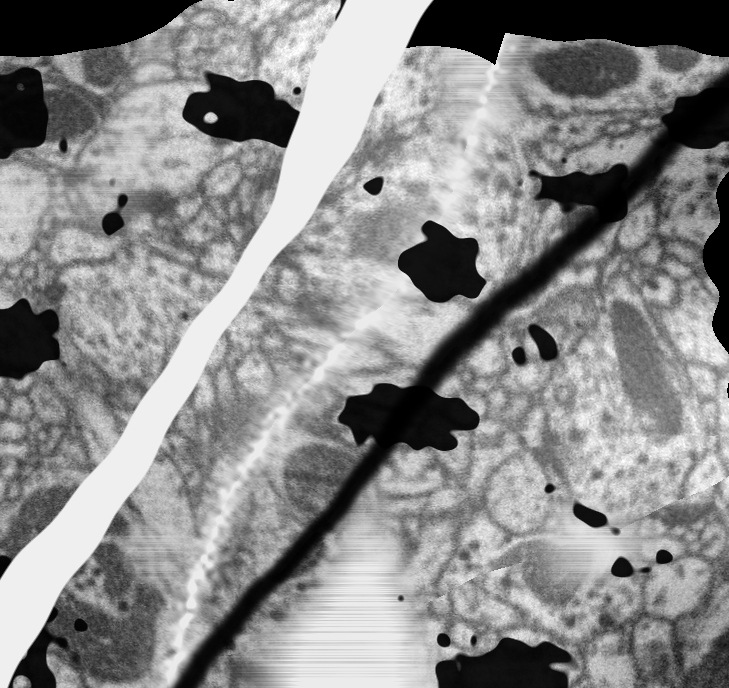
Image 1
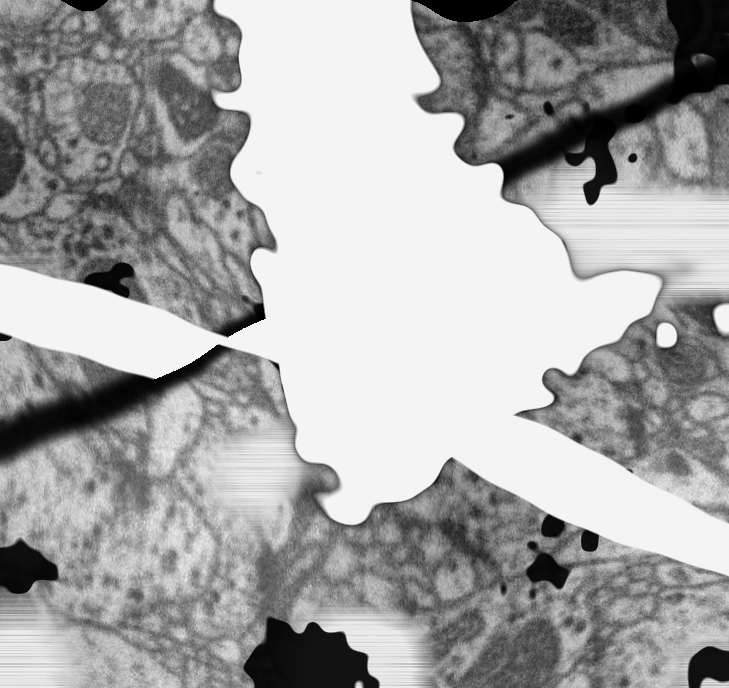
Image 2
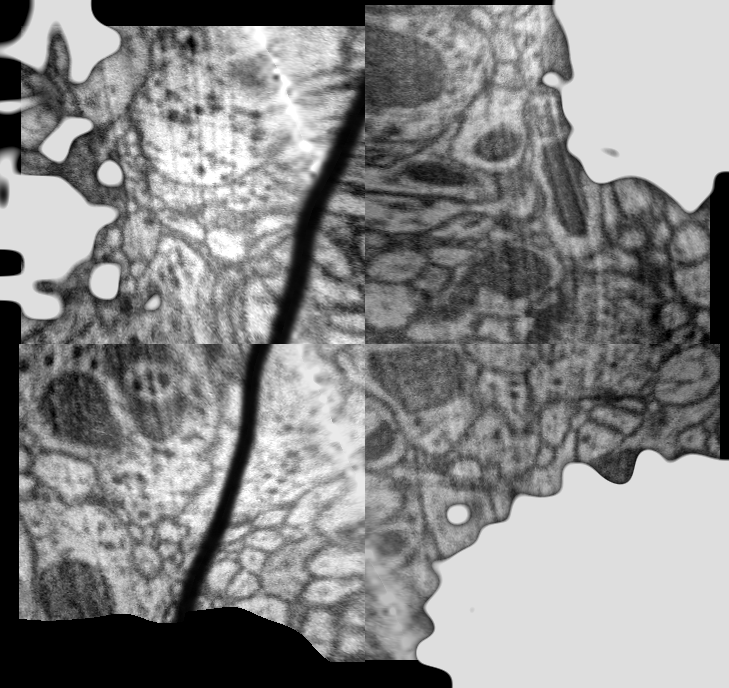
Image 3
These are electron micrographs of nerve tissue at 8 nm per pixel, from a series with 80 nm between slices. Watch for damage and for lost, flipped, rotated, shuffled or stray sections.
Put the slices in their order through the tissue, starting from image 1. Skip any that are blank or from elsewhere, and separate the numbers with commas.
1, 2, 3

